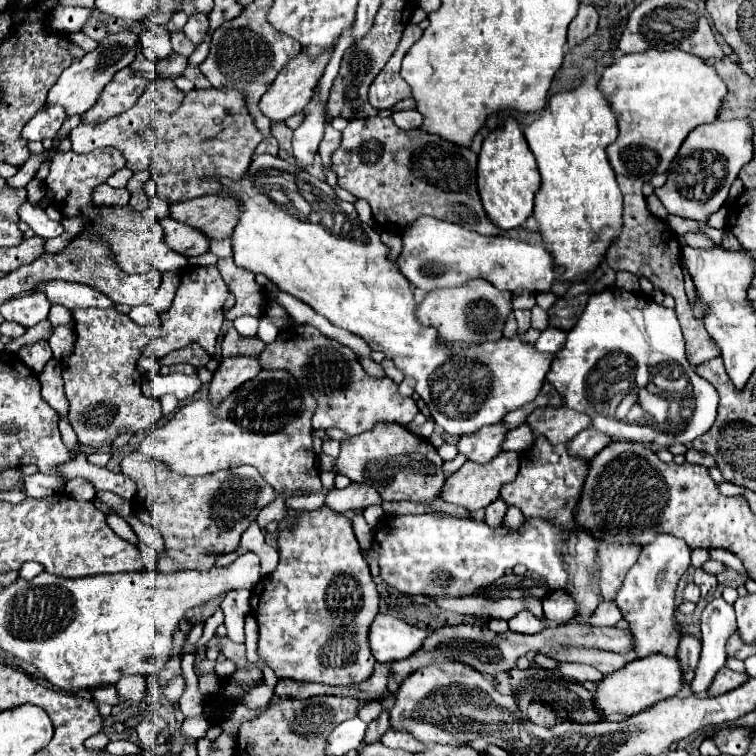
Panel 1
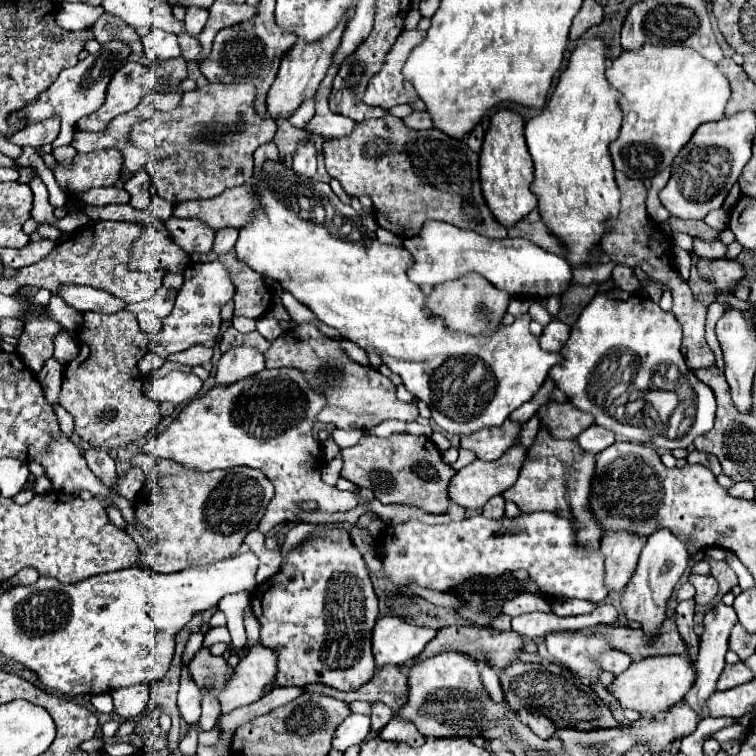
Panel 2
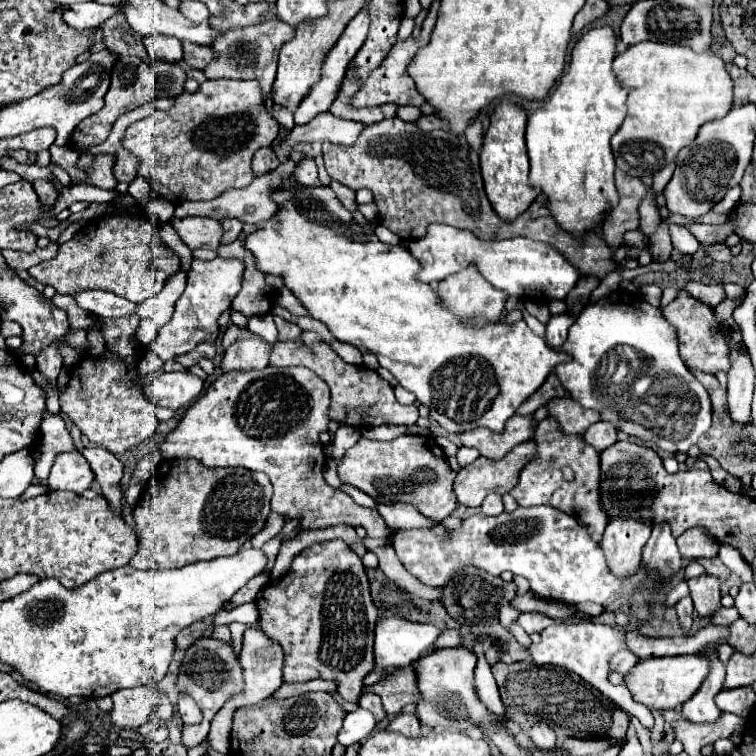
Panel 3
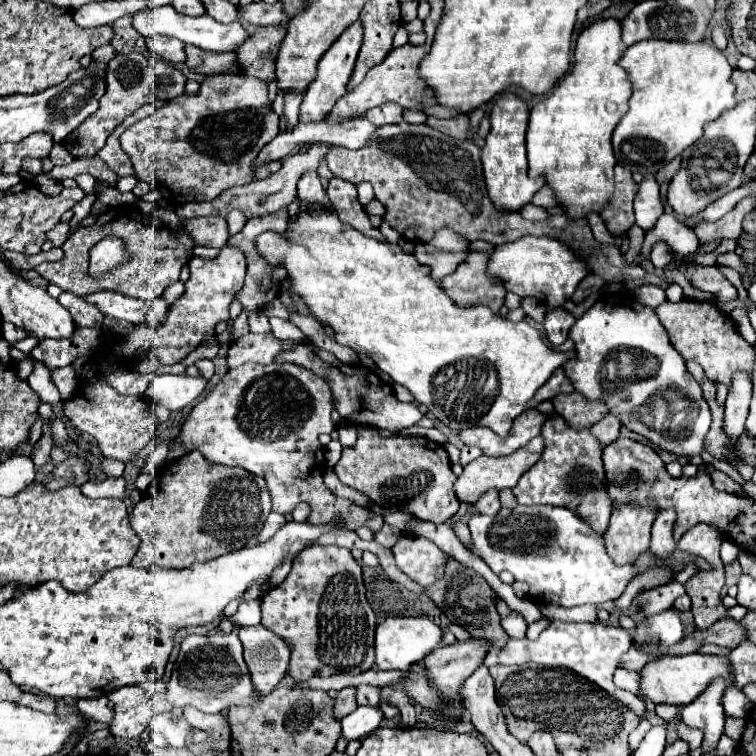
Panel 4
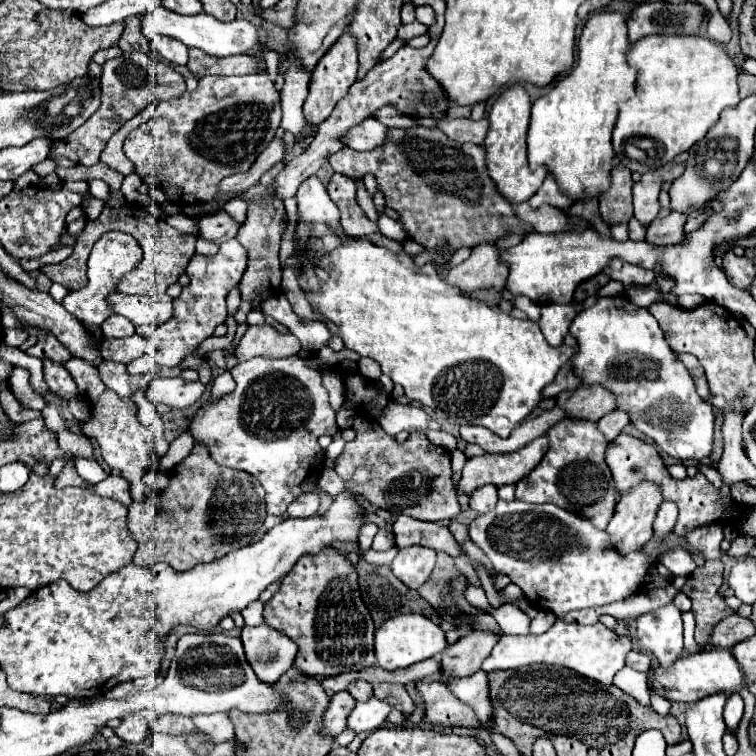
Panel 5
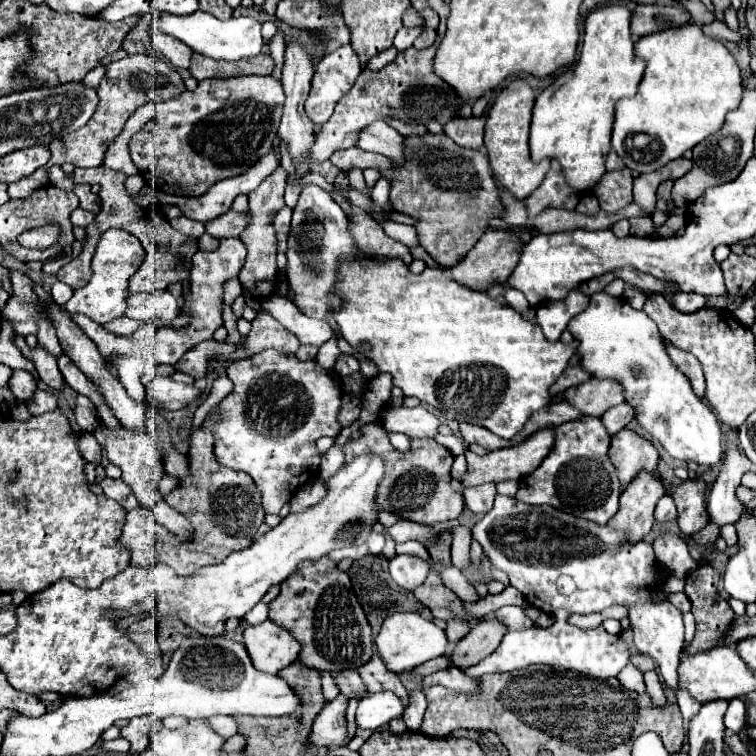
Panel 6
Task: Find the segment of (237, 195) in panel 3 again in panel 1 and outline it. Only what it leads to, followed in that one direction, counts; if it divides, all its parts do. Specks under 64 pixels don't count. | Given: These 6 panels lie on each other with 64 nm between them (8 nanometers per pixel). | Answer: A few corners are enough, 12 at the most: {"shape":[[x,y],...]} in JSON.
{"shape":[[232,196],[170,204],[170,218],[224,240],[240,206]]}

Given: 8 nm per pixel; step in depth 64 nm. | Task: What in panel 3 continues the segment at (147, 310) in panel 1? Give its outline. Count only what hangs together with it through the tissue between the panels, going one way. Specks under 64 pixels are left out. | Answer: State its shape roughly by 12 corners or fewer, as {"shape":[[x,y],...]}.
{"shape":[[150,318],[140,320],[136,338],[152,344],[158,326]]}

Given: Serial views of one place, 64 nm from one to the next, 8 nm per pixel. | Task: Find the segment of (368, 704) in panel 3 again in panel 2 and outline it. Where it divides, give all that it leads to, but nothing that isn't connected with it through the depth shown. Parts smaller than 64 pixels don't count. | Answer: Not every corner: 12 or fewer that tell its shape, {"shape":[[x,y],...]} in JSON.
{"shape":[[376,702],[372,708],[372,734],[390,722],[392,710]]}

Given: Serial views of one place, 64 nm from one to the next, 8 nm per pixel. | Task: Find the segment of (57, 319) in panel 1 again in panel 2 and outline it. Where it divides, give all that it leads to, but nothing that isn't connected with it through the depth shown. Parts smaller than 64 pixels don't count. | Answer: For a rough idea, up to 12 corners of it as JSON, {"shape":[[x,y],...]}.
{"shape":[[52,296],[48,312],[52,320],[70,332],[82,326],[82,314],[58,296]]}

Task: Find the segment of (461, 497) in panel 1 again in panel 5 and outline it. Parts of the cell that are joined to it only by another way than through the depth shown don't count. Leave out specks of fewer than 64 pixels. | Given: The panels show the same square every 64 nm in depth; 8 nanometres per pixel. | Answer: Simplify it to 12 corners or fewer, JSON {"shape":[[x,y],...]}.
{"shape":[[548,440],[512,454],[470,458],[456,488],[516,484],[536,468]]}

